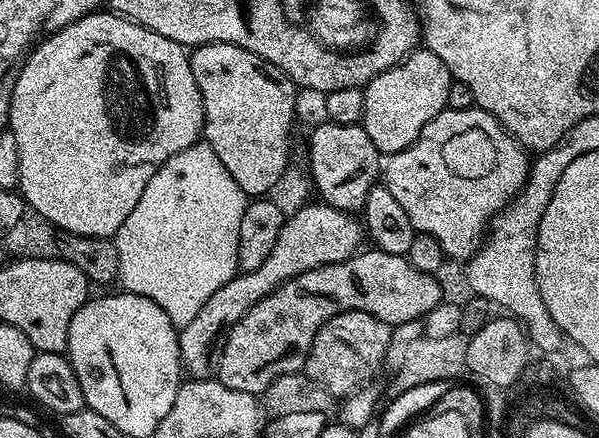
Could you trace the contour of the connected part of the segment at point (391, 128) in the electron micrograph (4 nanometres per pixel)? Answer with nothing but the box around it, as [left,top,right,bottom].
[360,47,451,154]

